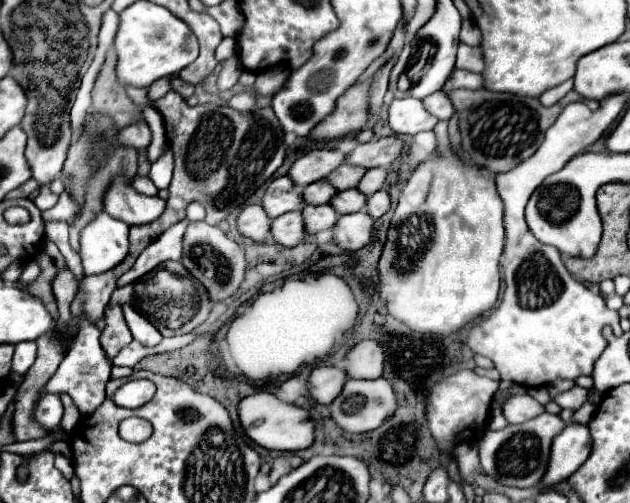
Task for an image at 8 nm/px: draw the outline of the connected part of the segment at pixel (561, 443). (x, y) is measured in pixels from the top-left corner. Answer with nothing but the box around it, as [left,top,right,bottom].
[539,423,593,487]

